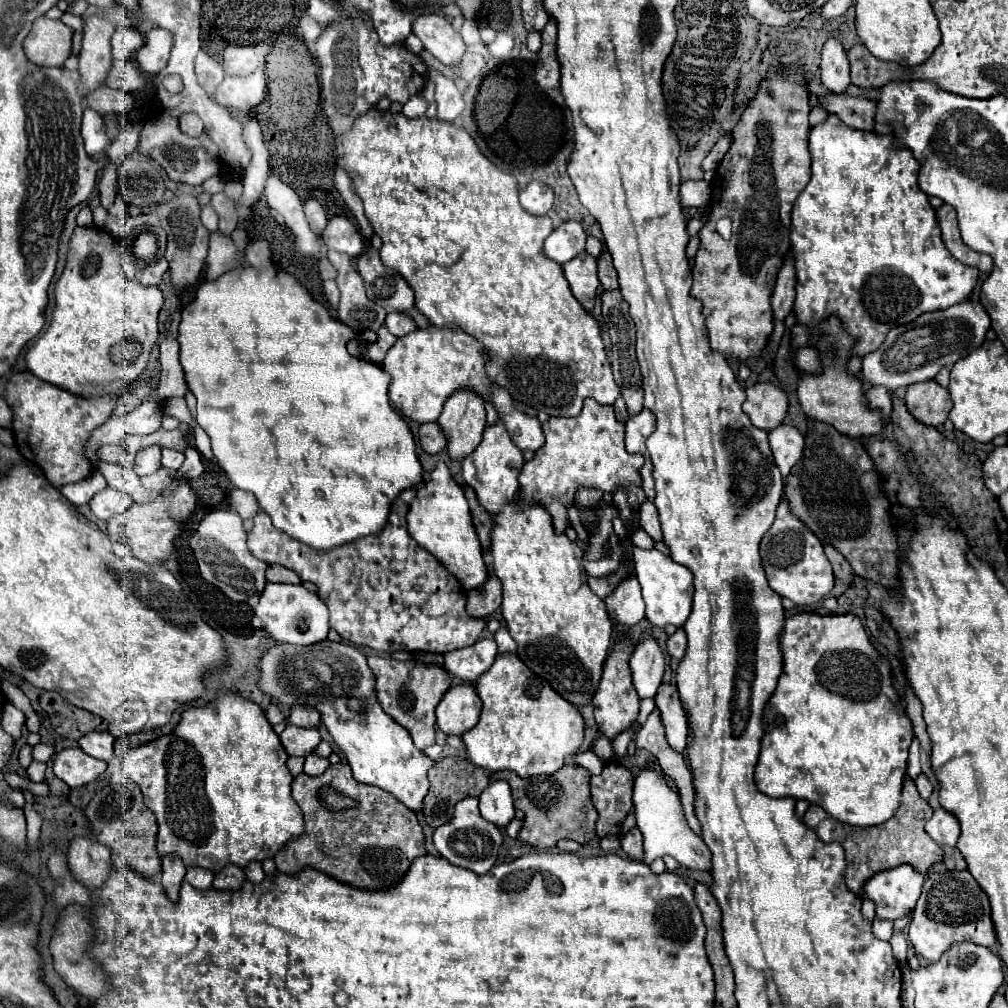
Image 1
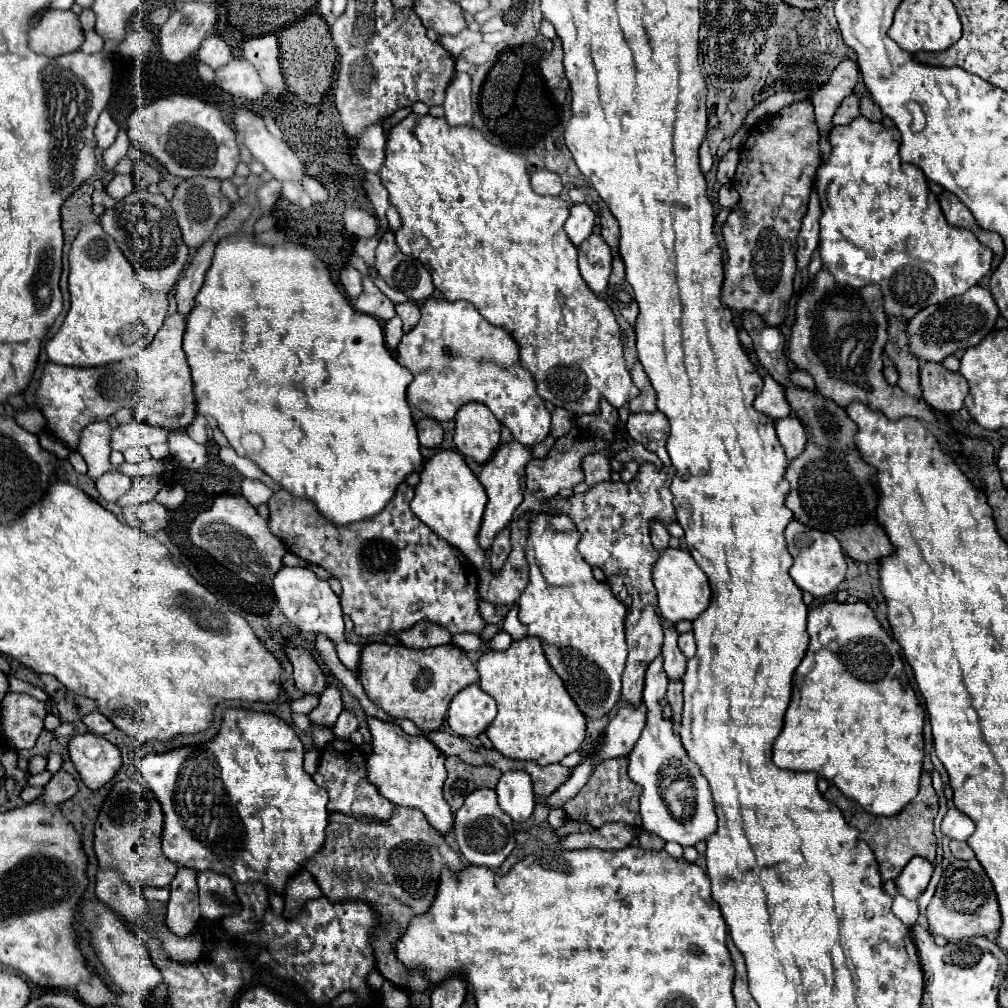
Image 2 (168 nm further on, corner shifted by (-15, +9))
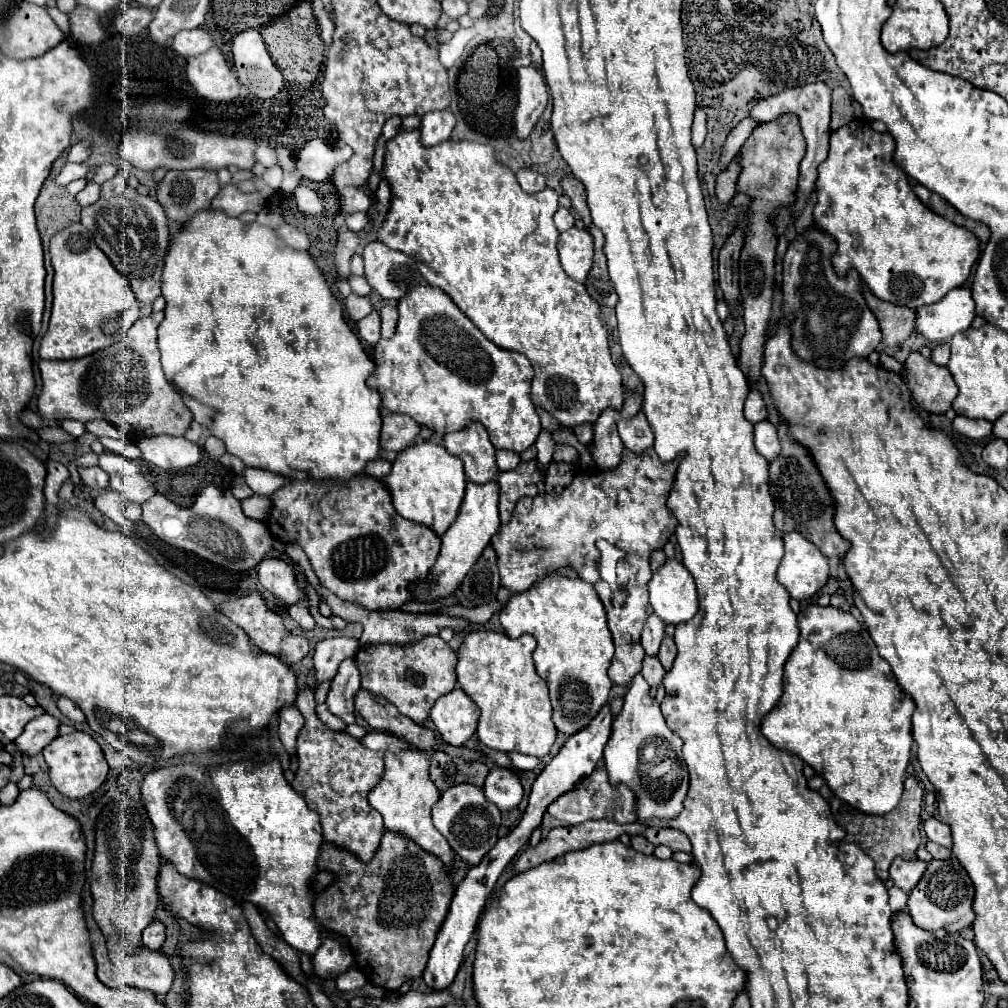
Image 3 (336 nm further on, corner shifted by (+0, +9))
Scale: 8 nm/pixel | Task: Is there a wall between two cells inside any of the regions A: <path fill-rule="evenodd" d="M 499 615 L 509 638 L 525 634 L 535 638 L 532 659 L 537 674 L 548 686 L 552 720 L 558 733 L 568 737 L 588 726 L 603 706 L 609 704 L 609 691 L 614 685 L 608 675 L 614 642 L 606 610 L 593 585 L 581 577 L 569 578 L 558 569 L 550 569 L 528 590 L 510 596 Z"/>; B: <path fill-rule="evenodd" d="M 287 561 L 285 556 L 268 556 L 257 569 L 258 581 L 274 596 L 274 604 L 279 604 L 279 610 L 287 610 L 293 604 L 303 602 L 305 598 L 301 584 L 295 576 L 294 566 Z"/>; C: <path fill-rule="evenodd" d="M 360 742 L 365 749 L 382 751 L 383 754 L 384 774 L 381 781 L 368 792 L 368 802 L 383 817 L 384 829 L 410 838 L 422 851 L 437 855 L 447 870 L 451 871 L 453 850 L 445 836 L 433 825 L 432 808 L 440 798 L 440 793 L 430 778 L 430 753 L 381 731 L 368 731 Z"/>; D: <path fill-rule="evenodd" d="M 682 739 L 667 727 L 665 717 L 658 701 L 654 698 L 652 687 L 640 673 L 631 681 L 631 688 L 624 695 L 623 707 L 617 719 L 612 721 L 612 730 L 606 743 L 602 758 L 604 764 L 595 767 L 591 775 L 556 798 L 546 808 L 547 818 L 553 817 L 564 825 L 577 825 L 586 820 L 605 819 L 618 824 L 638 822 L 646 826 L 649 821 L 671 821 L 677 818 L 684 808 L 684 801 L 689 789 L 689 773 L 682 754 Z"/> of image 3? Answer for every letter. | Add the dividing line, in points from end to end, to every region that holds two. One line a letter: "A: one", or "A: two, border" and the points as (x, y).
A: one
B: one
C: two, border (415, 749), (400, 748), (396, 751), (385, 748), (382, 751)
D: two, border (604, 764), (607, 778), (614, 784), (622, 782), (634, 795), (636, 821)

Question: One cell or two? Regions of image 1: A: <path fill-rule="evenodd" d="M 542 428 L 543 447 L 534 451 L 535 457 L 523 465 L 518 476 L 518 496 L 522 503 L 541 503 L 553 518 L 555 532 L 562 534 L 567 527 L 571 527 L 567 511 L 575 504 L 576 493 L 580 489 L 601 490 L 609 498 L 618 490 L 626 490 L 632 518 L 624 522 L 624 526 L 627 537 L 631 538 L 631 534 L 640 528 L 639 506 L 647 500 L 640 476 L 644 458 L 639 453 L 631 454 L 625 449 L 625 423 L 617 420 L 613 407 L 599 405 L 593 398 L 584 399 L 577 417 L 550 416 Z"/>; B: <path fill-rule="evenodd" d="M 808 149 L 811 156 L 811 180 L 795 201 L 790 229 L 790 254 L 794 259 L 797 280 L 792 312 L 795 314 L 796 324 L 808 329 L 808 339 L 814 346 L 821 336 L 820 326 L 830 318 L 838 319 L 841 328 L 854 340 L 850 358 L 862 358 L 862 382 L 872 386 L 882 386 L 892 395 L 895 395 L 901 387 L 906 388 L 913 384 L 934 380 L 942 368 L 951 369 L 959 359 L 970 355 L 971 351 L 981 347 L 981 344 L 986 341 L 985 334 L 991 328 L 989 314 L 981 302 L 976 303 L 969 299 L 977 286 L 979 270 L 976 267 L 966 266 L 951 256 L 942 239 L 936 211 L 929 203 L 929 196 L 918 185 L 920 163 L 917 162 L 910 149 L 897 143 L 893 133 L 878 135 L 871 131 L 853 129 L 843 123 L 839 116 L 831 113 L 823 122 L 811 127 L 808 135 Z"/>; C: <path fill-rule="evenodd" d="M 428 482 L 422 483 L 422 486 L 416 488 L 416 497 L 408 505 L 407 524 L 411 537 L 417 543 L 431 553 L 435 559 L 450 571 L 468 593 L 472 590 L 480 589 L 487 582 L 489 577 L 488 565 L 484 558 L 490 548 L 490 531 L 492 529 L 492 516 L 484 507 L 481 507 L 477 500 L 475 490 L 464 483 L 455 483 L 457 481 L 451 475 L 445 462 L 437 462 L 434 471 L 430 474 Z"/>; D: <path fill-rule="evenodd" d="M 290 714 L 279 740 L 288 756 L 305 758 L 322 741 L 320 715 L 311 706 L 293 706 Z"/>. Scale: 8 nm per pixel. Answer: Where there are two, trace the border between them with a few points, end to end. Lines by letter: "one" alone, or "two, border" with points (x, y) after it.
A: one
B: two, border (969, 300), (942, 310), (925, 312), (910, 322), (895, 326), (879, 346), (861, 357)
C: two, border (461, 483), (460, 485), (469, 507), (475, 532), (485, 552)
D: two, border (288, 724), (303, 728), (318, 730)

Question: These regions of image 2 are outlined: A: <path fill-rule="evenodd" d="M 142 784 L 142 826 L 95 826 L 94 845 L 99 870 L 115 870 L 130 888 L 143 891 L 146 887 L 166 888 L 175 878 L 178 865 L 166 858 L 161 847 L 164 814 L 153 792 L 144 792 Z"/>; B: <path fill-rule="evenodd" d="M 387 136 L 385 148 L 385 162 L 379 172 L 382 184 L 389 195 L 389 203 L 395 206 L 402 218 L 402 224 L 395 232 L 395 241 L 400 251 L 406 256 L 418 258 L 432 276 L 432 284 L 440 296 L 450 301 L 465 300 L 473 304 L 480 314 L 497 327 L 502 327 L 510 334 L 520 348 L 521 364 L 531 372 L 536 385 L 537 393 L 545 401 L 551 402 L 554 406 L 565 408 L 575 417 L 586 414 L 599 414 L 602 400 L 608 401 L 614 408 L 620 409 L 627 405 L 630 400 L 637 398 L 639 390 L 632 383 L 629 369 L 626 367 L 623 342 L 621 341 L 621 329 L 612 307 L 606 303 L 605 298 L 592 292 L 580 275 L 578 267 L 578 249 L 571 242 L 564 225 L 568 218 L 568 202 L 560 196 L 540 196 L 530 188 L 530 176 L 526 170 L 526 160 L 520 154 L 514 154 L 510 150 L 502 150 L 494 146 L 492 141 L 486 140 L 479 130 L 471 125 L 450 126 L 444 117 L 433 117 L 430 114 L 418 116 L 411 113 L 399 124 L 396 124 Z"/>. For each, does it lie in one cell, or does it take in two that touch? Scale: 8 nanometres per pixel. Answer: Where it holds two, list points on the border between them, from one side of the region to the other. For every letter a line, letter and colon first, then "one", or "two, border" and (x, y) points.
A: one
B: one

